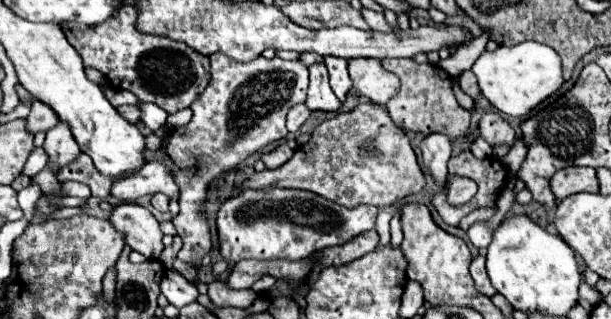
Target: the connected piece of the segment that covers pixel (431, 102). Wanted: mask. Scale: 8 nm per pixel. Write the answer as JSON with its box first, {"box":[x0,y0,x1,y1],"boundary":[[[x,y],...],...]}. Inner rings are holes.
{"box":[382,58,470,138],"boundary":[[[384,58],[382,66],[388,72],[394,72],[402,80],[402,88],[398,96],[394,96],[388,102],[388,114],[404,130],[412,132],[422,132],[422,134],[446,134],[448,138],[460,138],[470,132],[470,112],[464,110],[452,92],[454,80],[438,66],[434,64],[418,64],[414,60],[404,60],[404,58]]]}

